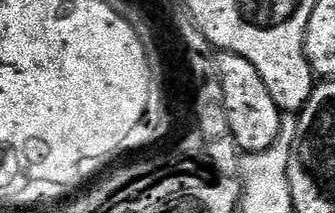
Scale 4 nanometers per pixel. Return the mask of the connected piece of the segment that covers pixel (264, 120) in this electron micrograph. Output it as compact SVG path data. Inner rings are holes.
M221 50L215 55L216 78L222 84L222 96L226 100L226 120L228 134L241 151L253 154L262 152L278 138L282 125L282 111L274 104L270 96L270 88L262 84L262 76L258 76L258 68L250 64L250 60L242 60L229 50Z

